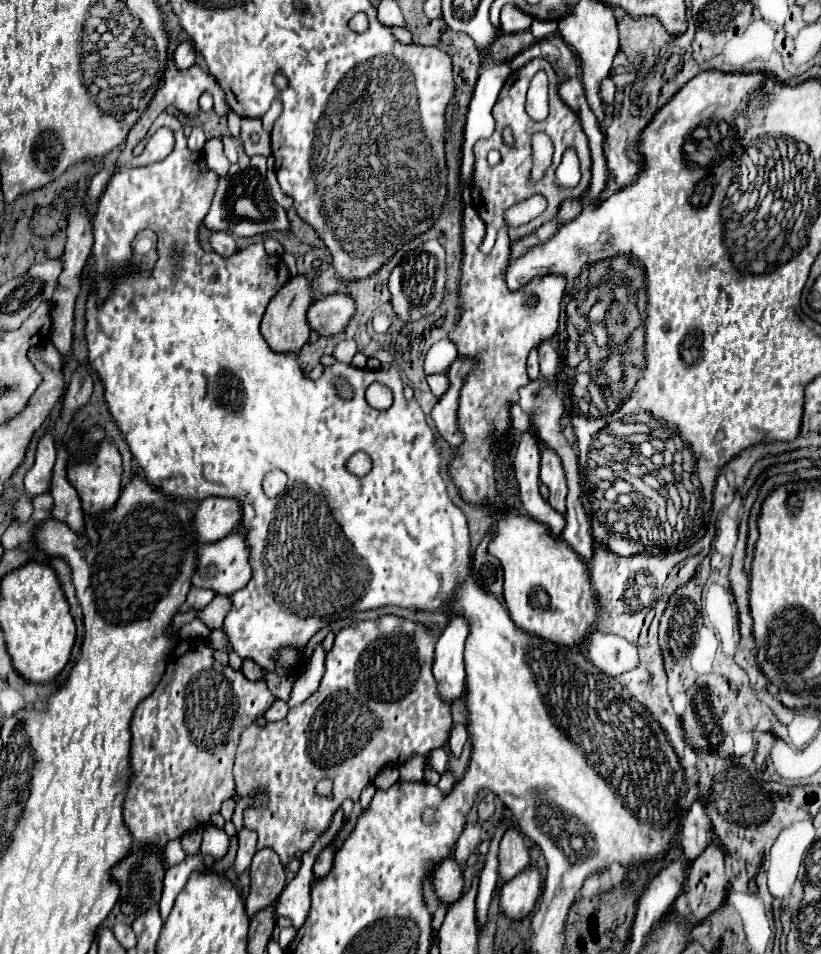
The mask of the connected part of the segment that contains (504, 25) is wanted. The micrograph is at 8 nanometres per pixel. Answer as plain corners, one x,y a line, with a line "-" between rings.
512,6
502,8
500,32
504,32
504,34
522,32
522,30
528,30
530,24
532,24
532,16
522,16
522,12
518,8
512,8

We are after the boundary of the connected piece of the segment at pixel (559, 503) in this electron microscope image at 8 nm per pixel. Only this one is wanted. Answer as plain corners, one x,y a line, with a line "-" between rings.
546,446
542,448
540,452
540,482
548,486
550,490
550,506
564,514
566,506
564,506
564,500
566,500
566,476
564,476
564,468
562,468
562,460
560,456
554,452
554,450
548,450

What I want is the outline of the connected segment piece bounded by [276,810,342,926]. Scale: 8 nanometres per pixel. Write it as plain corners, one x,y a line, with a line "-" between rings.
338,810
334,814
328,830
324,830
316,838
312,848
302,852
302,856
300,856
300,870
298,870
296,878
282,890
282,894
278,898
278,906
276,906
278,916
290,918
298,926
306,920
308,910
310,910
310,884
312,884
312,878
314,878
314,872
312,872
314,860
320,854
320,850
326,848
334,840
334,836
336,836
336,832
340,828
342,828
342,812

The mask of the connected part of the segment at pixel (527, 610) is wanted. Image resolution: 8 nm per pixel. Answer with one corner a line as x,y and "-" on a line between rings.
520,512
496,516
494,536
488,548
502,564
504,602
516,626
552,644
580,648
594,630
600,610
584,560
564,540
554,538
548,526

